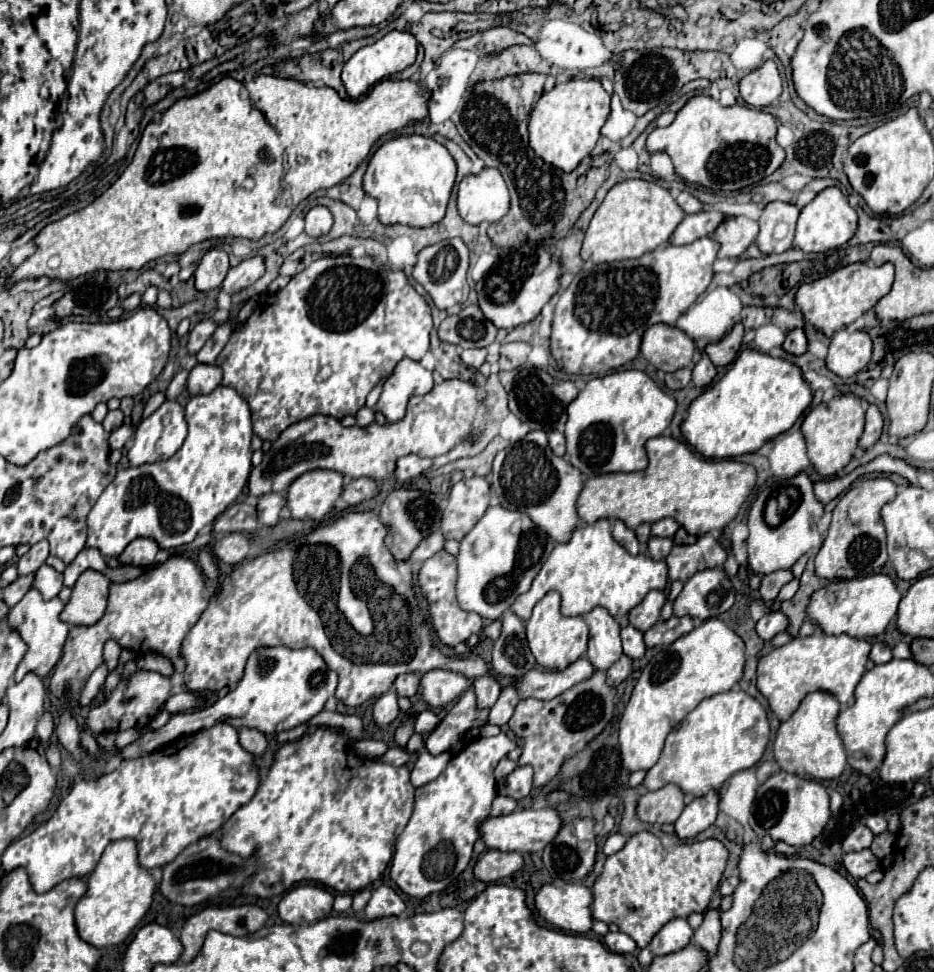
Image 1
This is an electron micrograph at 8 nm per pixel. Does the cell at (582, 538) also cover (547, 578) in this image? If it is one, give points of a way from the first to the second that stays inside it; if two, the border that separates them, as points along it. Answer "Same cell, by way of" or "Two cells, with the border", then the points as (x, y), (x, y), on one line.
Same cell, by way of (566, 559)

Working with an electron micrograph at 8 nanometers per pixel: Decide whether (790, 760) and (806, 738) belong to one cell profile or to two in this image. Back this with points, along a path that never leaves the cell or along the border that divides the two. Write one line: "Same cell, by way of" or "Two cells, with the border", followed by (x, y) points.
Same cell, by way of (797, 744)

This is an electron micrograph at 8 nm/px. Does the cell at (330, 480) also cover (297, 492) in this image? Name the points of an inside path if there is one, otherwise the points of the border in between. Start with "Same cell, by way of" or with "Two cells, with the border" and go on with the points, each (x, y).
Same cell, by way of (307, 487)

